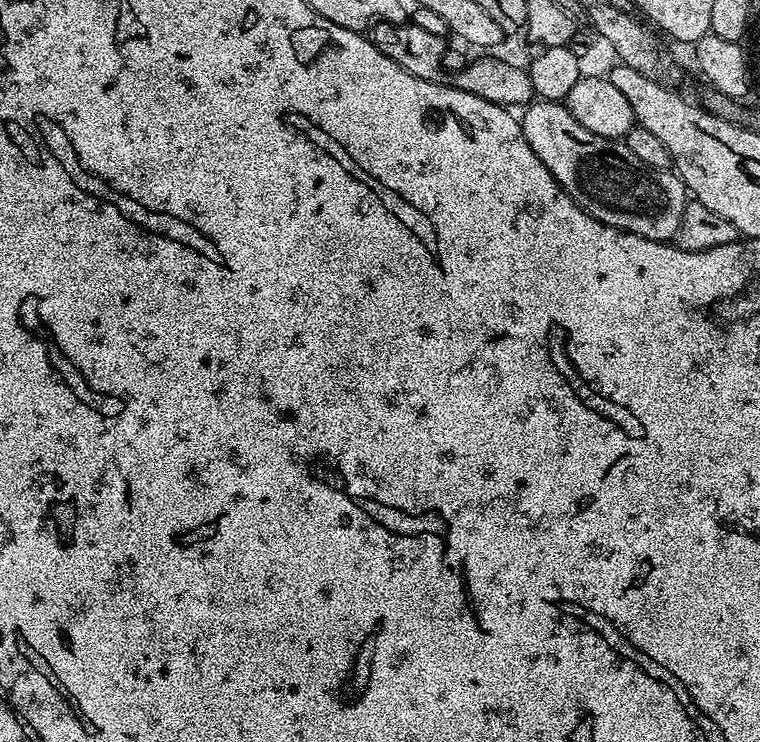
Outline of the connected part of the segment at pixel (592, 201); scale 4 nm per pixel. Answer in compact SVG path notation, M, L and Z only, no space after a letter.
M537 99L527 105L523 112L520 129L524 132L526 142L530 142L530 150L534 150L538 158L542 158L542 166L550 170L553 178L564 187L564 193L571 196L583 212L598 218L598 222L606 226L614 226L618 230L638 234L642 238L665 242L675 241L676 231L682 222L684 207L690 199L688 189L675 171L657 170L646 166L646 162L638 162L638 157L620 140L590 134L590 130L586 130L586 126L581 126L574 118L574 114L570 114L563 103Z

